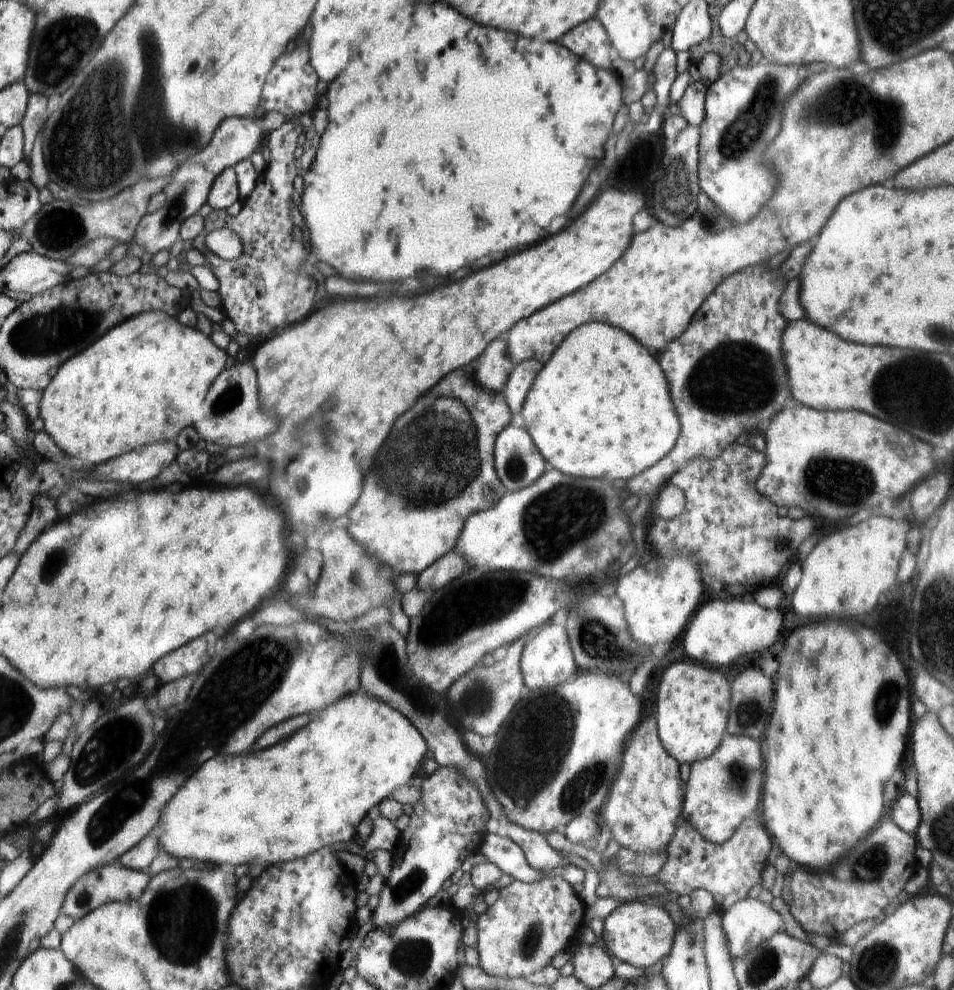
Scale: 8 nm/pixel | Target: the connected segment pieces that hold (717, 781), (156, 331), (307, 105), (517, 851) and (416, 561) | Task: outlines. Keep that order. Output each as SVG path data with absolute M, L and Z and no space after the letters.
M724 733L720 746L708 758L691 765L681 817L712 844L730 840L744 818L756 815L762 792L762 754L758 740Z
M160 311L140 312L139 315L132 316L131 319L118 324L104 335L104 340L98 340L100 344L94 344L90 350L78 353L71 359L66 360L52 378L52 382L43 390L40 402L40 418L44 422L44 428L48 436L68 455L80 458L85 465L102 464L108 462L124 452L134 451L140 446L147 446L157 442L176 441L176 436L187 426L192 427L194 416L203 404L208 390L218 375L226 368L228 353L222 348L218 348L209 336L202 334L200 330L181 324L178 318L172 318L168 314Z
M302 40L292 54L280 56L280 60L276 60L276 64L270 68L266 80L264 80L264 88L260 94L261 105L266 113L272 111L282 112L286 118L290 116L300 116L300 114L312 114L317 108L316 90L318 90L319 76L310 66L310 58L308 58L308 40Z
M486 832L478 851L504 875L508 874L520 882L538 882L544 876L528 864L525 852L510 838Z
M502 336L492 340L478 360L474 361L473 367L474 380L480 386L462 376L462 370L454 370L440 380L438 388L434 390L436 396L420 396L422 406L420 400L416 400L416 404L408 412L398 416L388 440L380 448L376 468L368 472L374 474L380 484L384 484L386 492L376 486L376 480L368 480L358 502L348 512L348 534L356 542L360 542L368 550L368 554L376 556L382 564L392 568L396 577L402 574L418 576L441 556L448 554L456 546L456 540L468 516L476 511L494 508L507 493L494 470L496 438L512 420L512 412L502 392L515 367L512 358L508 356L506 338Z

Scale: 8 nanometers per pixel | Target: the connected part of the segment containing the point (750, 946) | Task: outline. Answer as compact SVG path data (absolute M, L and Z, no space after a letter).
M758 898L739 900L721 915L732 962L756 950L784 927L782 916Z

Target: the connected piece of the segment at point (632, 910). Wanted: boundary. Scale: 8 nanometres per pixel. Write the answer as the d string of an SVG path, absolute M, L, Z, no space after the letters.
M624 903L603 920L602 938L615 961L646 970L670 954L675 934L676 924L672 917L655 904Z

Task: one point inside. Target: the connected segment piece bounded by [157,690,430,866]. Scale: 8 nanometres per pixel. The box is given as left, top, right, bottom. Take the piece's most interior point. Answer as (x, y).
(311, 791)

